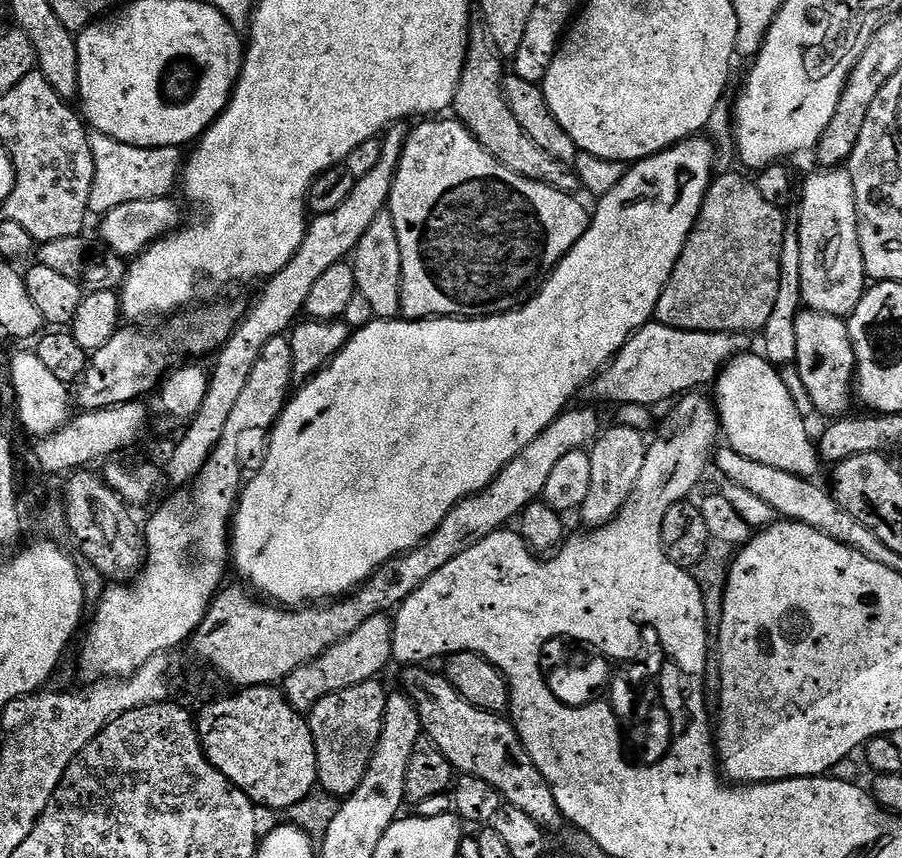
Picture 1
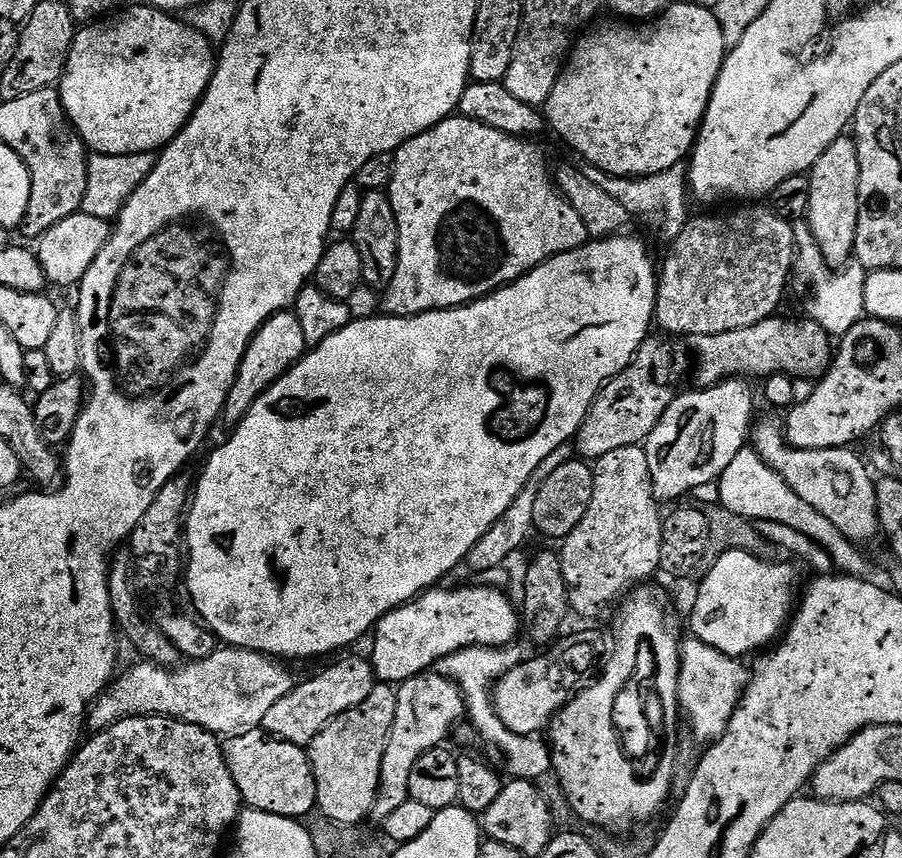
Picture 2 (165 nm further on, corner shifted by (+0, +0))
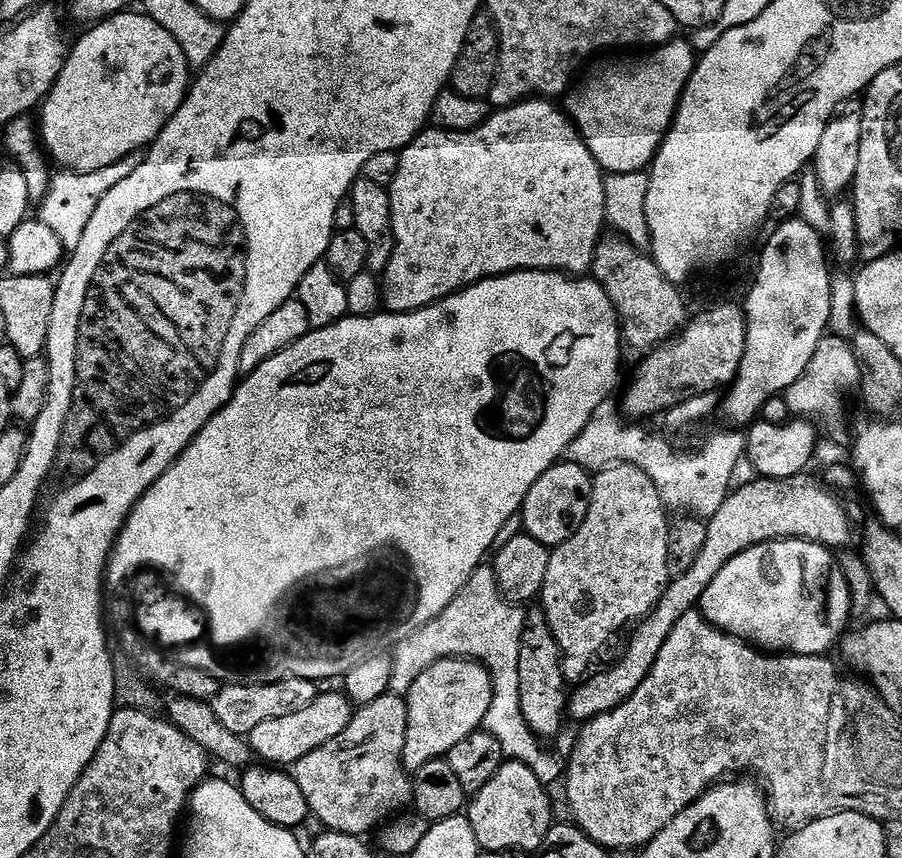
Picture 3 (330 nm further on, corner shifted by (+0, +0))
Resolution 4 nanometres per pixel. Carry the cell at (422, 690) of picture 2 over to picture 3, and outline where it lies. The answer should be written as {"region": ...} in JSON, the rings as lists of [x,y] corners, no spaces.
{"region":[[[440,660],[434,666],[430,666],[423,674],[418,674],[418,678],[414,682],[414,686],[410,686],[407,697],[408,701],[408,717],[406,718],[406,746],[404,747],[404,766],[409,773],[415,774],[419,768],[426,766],[426,762],[431,760],[439,760],[447,757],[450,750],[454,750],[454,746],[458,746],[458,742],[462,742],[462,738],[466,738],[470,734],[481,731],[484,719],[486,718],[486,710],[490,710],[490,702],[492,701],[492,676],[488,669],[482,664],[476,663],[475,660]]]}

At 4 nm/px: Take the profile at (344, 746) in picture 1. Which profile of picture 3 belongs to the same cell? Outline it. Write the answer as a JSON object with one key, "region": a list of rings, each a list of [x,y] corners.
{"region":[[[385,694],[374,698],[374,702],[361,704],[353,711],[350,726],[346,726],[338,738],[330,738],[326,746],[318,746],[318,750],[306,754],[306,758],[294,766],[294,775],[308,803],[308,811],[324,823],[325,829],[364,838],[367,832],[375,833],[385,822],[403,813],[407,804],[409,807],[413,803],[410,773],[404,766],[407,717],[405,697]]]}

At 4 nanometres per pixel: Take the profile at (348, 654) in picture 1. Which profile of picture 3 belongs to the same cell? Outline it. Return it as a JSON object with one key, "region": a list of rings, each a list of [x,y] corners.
{"region":[[[321,691],[306,706],[306,710],[298,710],[294,714],[286,714],[286,718],[270,718],[270,722],[262,722],[252,731],[250,747],[257,757],[260,756],[268,766],[295,766],[306,754],[318,750],[318,746],[326,746],[330,738],[338,738],[346,726],[350,726],[354,705],[343,691]]]}

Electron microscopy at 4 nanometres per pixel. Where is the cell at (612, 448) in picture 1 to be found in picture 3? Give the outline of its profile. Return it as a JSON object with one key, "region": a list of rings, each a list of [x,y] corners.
{"region":[[[615,464],[605,468],[592,481],[592,508],[588,512],[586,522],[582,522],[580,529],[572,535],[565,544],[557,544],[551,549],[550,570],[546,570],[546,582],[542,593],[542,611],[544,617],[548,619],[550,630],[560,647],[560,655],[564,657],[564,678],[565,681],[580,682],[589,675],[588,663],[623,630],[624,627],[635,625],[637,622],[649,616],[654,610],[654,606],[662,598],[664,589],[670,583],[670,569],[668,567],[668,530],[670,527],[669,509],[665,507],[664,500],[660,497],[658,486],[651,481],[643,470],[636,465]]]}

